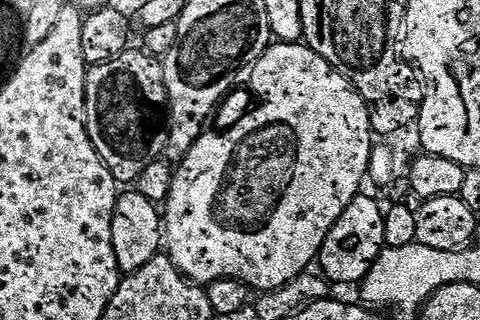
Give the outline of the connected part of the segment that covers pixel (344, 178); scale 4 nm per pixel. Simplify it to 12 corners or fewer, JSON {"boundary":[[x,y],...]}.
{"boundary":[[300,42],[174,171],[185,278],[296,277],[368,178],[348,77]]}

